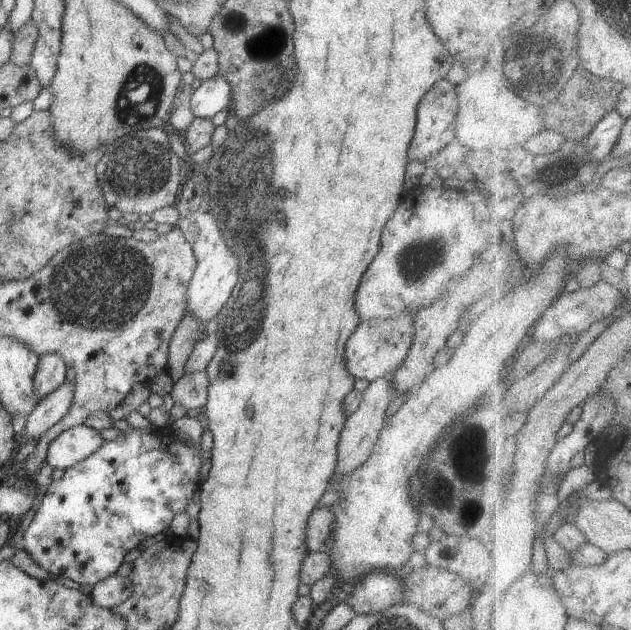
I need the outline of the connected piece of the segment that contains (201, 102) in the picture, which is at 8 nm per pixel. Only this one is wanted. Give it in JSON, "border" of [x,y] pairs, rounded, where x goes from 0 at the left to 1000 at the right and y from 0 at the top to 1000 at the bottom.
{"border":[[[352,121],[322,129],[300,154],[304,179],[309,187],[334,189],[349,176],[361,175],[368,152],[366,137]]]}

